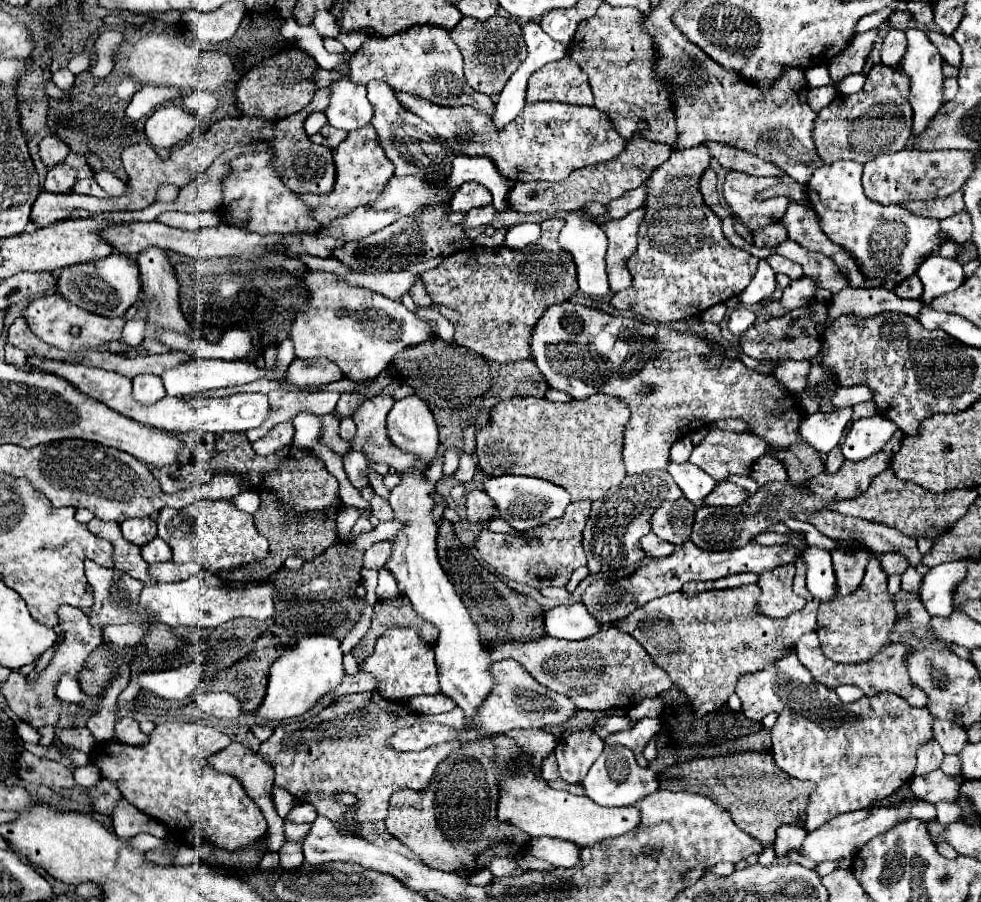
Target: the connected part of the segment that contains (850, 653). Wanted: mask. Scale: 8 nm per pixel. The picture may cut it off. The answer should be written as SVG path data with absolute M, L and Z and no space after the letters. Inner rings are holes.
M873 558L867 564L865 578L855 592L819 604L817 636L821 640L825 656L843 664L865 662L879 648L889 644L889 634L893 632L893 622L895 622L895 610L891 606L891 598L893 596L887 592L887 576L883 574L877 558Z

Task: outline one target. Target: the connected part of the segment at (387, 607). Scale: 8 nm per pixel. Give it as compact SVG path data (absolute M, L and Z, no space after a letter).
M403 594L397 596L397 598L391 598L391 600L375 602L373 610L375 610L373 624L367 630L367 634L363 636L363 640L357 644L357 662L363 662L363 658L371 656L371 650L375 648L375 642L391 626L415 626L415 630L419 630L421 636L427 642L435 642L437 640L437 628L433 624L425 622L413 610L411 602Z

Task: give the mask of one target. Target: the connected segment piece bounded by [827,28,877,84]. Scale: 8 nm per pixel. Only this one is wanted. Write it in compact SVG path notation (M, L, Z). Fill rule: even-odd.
M867 30L863 34L859 34L857 38L851 40L851 44L829 62L829 72L833 78L833 84L839 82L841 78L845 78L847 74L855 74L855 72L863 72L865 60L871 54L871 46L875 42L877 30Z

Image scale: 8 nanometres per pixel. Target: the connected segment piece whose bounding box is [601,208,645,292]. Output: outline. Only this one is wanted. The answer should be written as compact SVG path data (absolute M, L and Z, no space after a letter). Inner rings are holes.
M635 210L627 214L621 220L607 222L601 228L605 230L609 238L609 248L607 248L607 274L609 274L609 284L613 292L625 290L631 286L631 274L627 270L627 258L637 248L637 228L643 220L645 212Z

